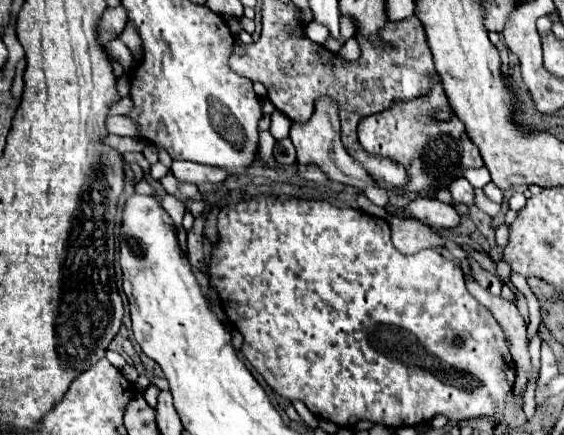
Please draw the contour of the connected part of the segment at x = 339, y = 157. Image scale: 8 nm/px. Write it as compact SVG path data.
M320 98L320 102L316 102L316 110L308 122L304 122L304 124L294 122L292 124L290 140L296 146L298 164L316 164L330 180L362 188L362 192L366 192L370 202L374 202L380 208L386 208L388 192L382 186L376 186L372 182L372 178L368 178L366 170L358 162L354 162L350 158L350 154L346 154L346 148L340 142L340 120L338 120L336 102L332 102L330 98Z

